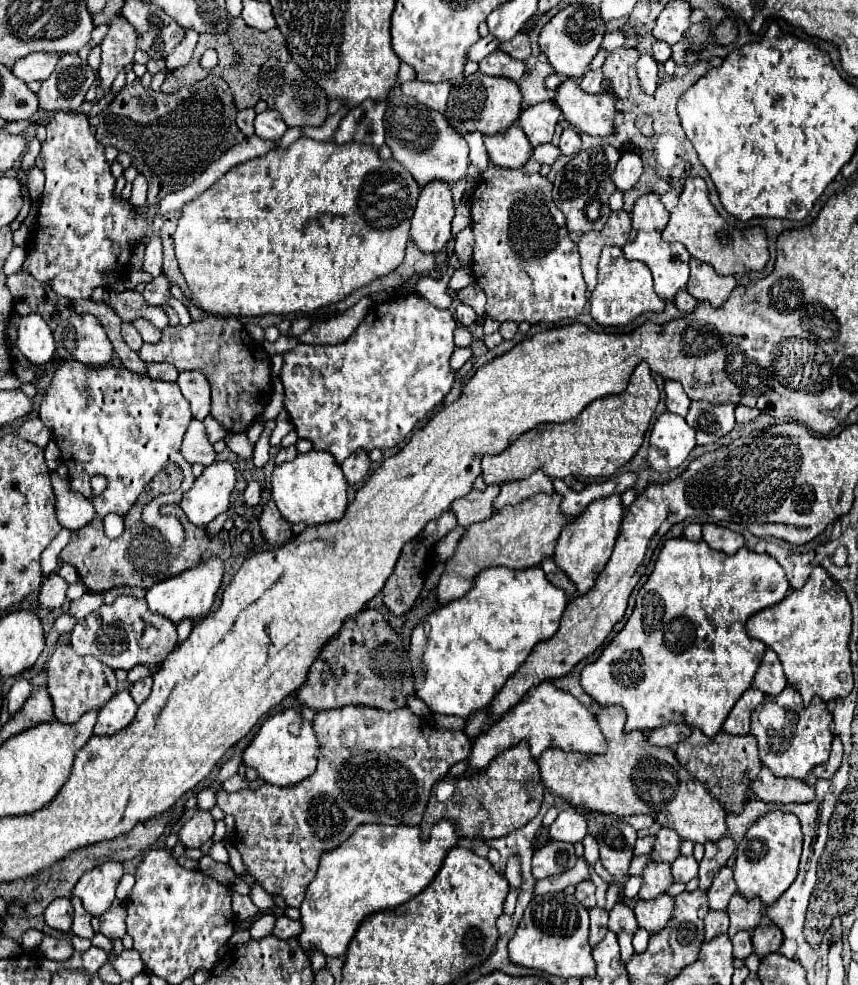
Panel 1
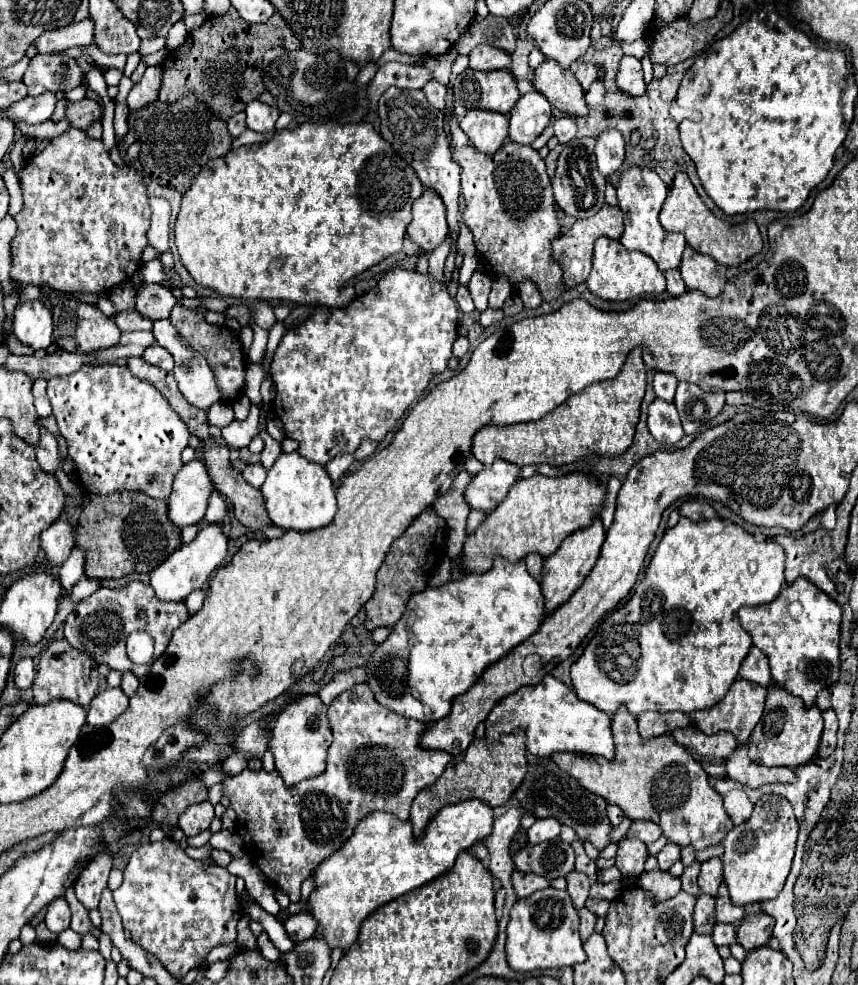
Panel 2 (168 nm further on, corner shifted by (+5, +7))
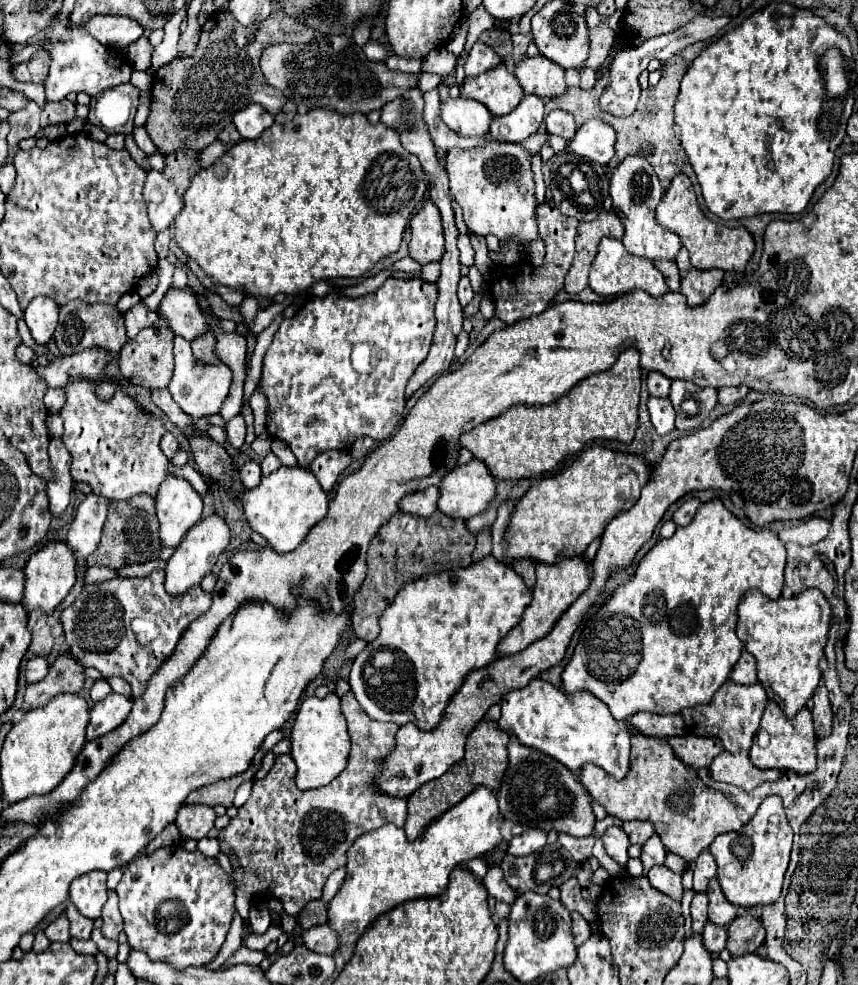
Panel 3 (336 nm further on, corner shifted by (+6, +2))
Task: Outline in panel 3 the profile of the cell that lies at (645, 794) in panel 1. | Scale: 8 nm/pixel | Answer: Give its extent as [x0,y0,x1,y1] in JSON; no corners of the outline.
[579,732,743,862]

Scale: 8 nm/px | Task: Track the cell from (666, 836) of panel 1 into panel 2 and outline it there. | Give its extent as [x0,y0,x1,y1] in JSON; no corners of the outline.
[628,821,662,845]

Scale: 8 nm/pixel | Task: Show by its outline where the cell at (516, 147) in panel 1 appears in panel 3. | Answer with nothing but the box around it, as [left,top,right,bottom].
[441,98,493,138]

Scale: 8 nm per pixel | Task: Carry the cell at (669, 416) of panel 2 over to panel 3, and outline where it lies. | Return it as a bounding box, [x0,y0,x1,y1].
[647,398,675,434]

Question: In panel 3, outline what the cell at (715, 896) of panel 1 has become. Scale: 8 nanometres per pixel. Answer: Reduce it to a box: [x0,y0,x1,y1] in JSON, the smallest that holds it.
[693,850,717,892]

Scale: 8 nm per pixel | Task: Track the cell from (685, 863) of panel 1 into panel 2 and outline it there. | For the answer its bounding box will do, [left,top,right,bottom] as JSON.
[656,843,680,871]

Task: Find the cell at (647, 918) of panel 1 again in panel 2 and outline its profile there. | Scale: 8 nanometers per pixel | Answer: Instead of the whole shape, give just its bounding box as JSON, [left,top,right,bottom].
[638,869,680,901]

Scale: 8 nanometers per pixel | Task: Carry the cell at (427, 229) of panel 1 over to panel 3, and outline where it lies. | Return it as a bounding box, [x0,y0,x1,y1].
[409,200,443,264]

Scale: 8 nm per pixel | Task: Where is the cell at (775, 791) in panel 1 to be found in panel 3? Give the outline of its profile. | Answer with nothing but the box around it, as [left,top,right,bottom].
[709,752,781,792]

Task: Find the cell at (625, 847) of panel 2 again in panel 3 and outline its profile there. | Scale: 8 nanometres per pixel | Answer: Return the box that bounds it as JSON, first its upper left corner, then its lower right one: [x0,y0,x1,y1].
[603,828,631,866]

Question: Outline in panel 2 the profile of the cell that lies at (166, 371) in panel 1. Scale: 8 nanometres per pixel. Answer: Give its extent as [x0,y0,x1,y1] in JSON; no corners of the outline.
[142,343,174,371]

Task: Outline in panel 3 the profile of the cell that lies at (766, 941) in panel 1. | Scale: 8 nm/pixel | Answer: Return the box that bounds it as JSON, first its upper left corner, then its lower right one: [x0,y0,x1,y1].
[727,912,765,956]

